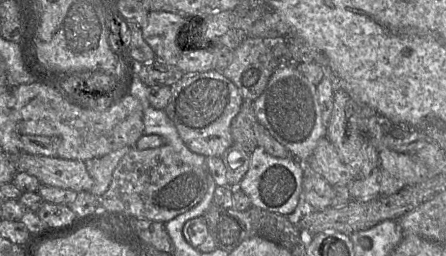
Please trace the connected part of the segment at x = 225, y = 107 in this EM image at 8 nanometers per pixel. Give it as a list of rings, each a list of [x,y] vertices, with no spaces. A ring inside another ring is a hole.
[[[221,72],[185,73],[171,86],[171,97],[165,112],[176,127],[185,145],[194,153],[205,157],[221,157],[232,146],[232,120],[239,113],[243,97],[239,89]]]

